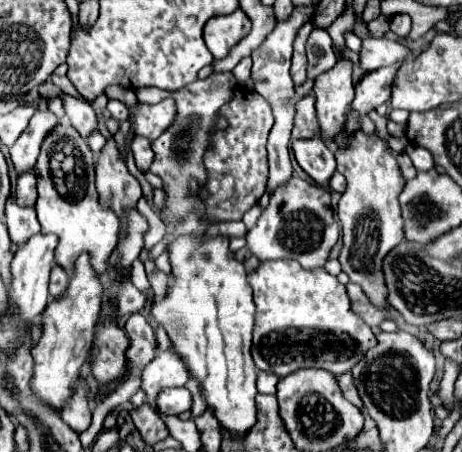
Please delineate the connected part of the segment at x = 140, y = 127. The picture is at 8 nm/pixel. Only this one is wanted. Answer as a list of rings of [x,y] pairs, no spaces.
[[[167,97],[167,99],[159,101],[157,105],[137,103],[127,109],[129,109],[129,119],[135,127],[135,135],[141,135],[141,137],[149,139],[151,143],[163,131],[167,131],[167,127],[173,125],[175,113],[177,113],[177,105],[175,105],[173,97]]]

